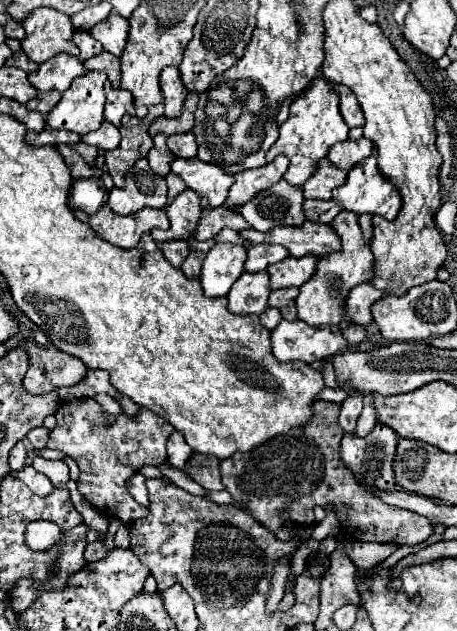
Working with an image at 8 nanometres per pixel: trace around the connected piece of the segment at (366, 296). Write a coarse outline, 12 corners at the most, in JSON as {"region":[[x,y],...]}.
{"region":[[360,283],[346,297],[350,323],[372,323],[370,305],[384,297],[370,283]]}

